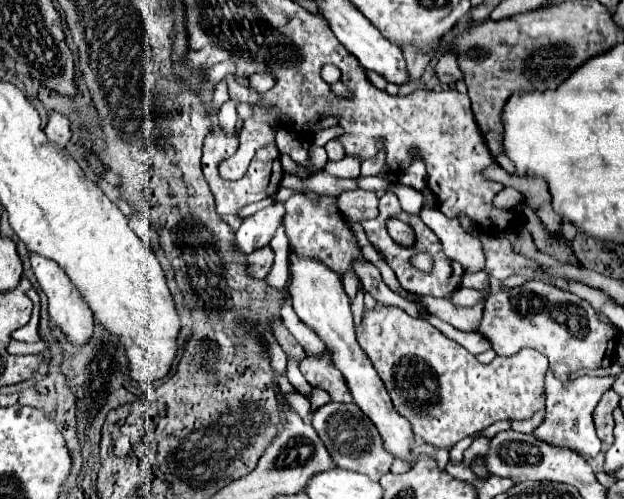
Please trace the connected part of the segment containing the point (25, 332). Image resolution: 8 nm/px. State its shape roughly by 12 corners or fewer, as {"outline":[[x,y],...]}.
{"outline":[[28,290],[34,302],[32,320],[20,330],[22,342],[40,340],[40,298],[36,290]]}

